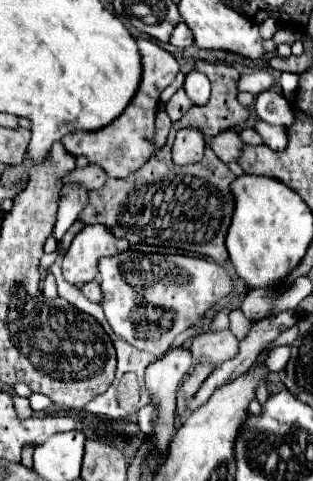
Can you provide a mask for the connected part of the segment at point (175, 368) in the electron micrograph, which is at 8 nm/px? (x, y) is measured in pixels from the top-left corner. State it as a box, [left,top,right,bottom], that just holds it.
[146,347,192,451]

